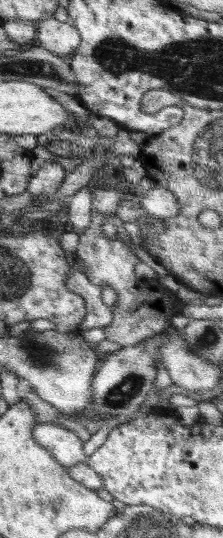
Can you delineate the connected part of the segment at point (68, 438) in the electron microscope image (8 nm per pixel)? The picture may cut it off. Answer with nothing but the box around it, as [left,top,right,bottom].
[32,422,87,466]

